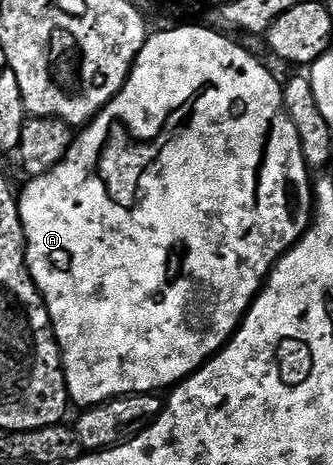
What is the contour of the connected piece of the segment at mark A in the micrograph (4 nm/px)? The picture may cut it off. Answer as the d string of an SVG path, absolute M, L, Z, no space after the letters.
M179 25L165 33L148 34L145 45L141 53L137 53L135 64L131 66L129 77L125 85L118 91L109 102L102 107L95 115L94 119L82 128L72 138L71 148L65 153L65 157L49 173L34 176L31 183L22 192L18 192L19 216L23 222L23 232L27 238L27 268L31 271L33 281L37 289L42 293L45 305L49 309L51 318L51 327L55 330L55 342L59 344L59 351L63 355L63 372L67 382L67 398L72 404L75 403L79 409L95 407L99 403L107 403L111 399L119 399L123 395L150 395L152 393L163 393L168 389L180 383L181 380L187 379L194 371L204 367L209 359L212 359L222 347L226 345L231 338L235 336L235 330L241 325L241 321L247 315L251 308L252 301L259 296L263 290L263 284L267 282L267 276L275 268L275 262L287 254L291 248L307 232L313 218L313 179L309 174L309 168L303 150L297 129L285 109L283 100L283 83L275 80L275 75L259 60L258 54L247 50L242 42L234 43L231 39L226 39L219 31L210 31L207 27L185 27Z

